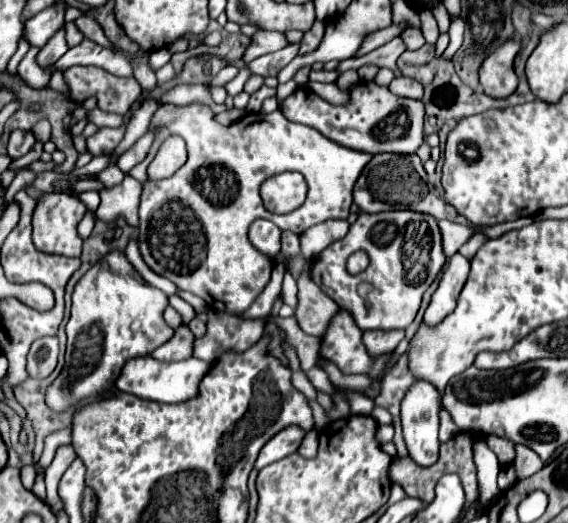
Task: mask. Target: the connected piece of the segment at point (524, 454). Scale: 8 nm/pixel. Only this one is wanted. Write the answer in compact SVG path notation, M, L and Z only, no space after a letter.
M514 445L514 449L516 449L514 467L516 467L518 479L526 479L526 477L534 475L536 471L540 471L544 467L544 463L538 457L538 453L534 453L530 447L526 447L526 445Z

